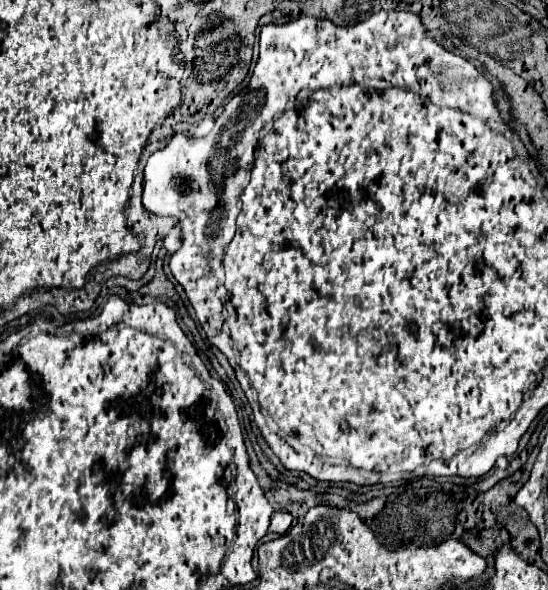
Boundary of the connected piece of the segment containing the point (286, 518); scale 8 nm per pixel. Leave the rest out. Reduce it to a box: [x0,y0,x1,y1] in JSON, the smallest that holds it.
[270,511,292,535]

